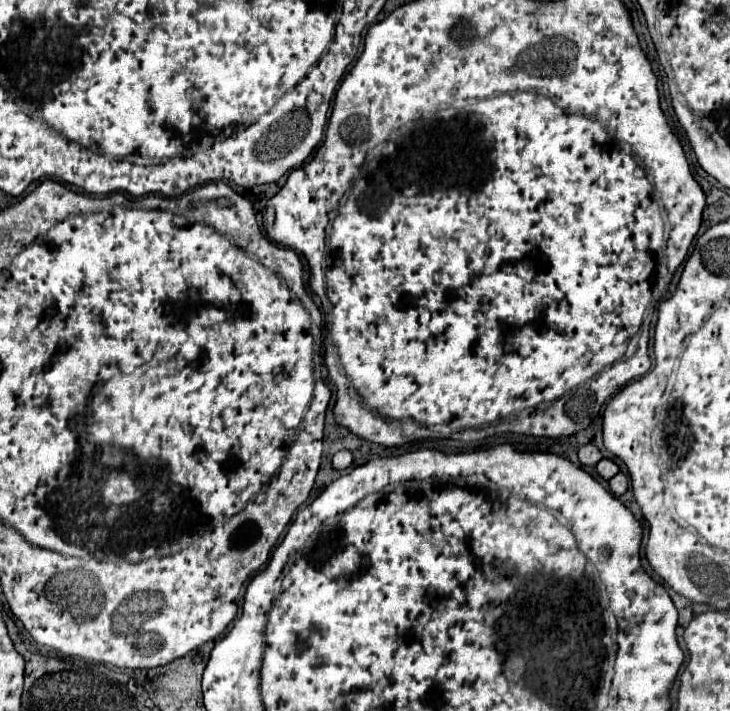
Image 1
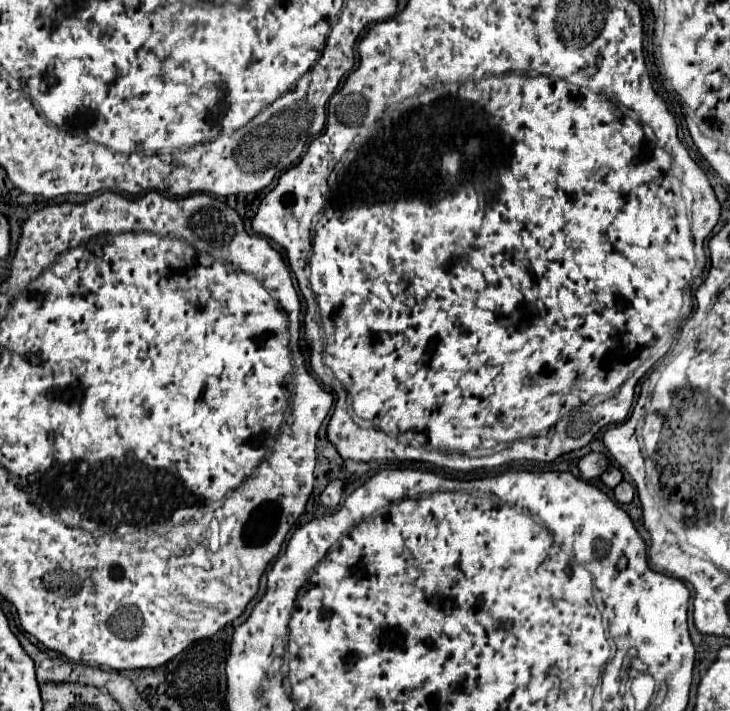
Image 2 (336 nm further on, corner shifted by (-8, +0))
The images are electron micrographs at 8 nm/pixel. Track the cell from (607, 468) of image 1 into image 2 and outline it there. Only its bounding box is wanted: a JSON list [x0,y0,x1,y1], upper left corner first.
[601,466,623,488]

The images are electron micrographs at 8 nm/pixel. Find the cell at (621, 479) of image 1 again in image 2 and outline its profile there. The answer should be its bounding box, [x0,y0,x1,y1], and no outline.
[613,480,635,504]

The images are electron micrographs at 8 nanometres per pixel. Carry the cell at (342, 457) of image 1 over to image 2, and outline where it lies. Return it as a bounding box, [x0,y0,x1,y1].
[321,480,343,508]

